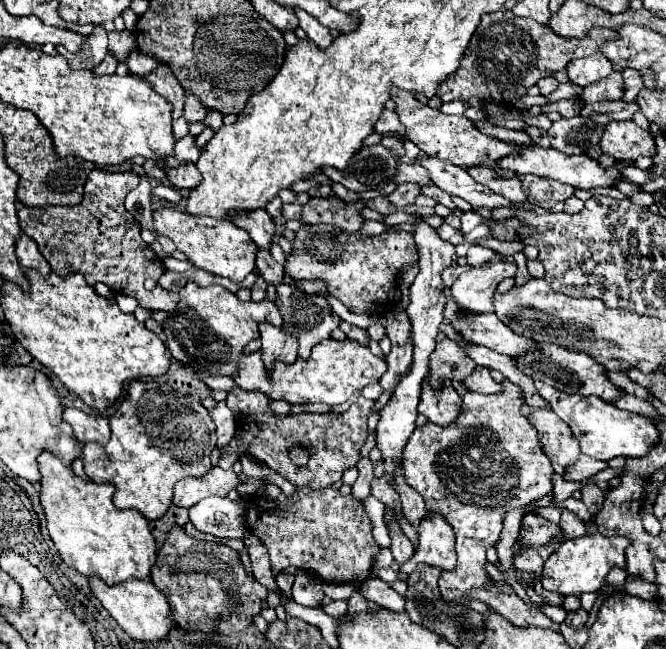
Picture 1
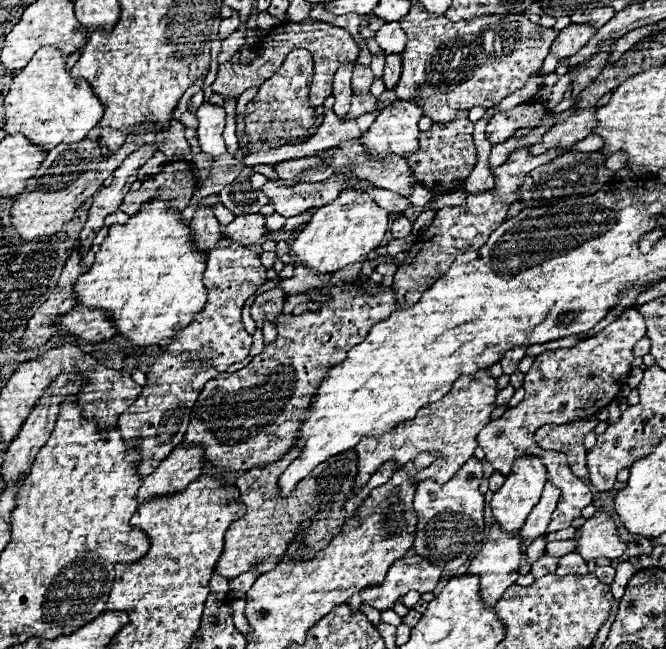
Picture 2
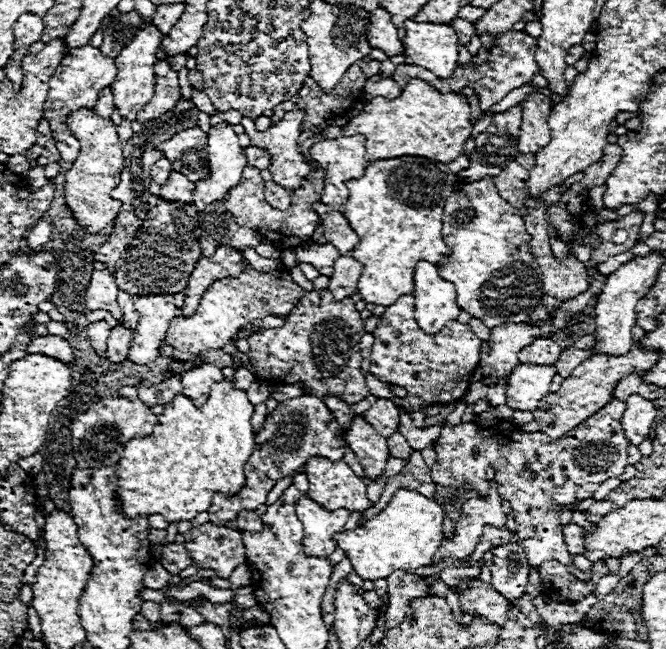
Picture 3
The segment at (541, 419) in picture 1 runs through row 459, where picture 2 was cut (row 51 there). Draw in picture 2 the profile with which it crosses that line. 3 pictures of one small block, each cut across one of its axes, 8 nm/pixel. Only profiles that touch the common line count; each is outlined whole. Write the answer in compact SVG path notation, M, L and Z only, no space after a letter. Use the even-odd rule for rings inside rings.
M570 24L564 30L560 30L558 40L554 40L550 54L554 54L558 60L574 56L592 36L596 34L596 28L584 26L584 24Z

